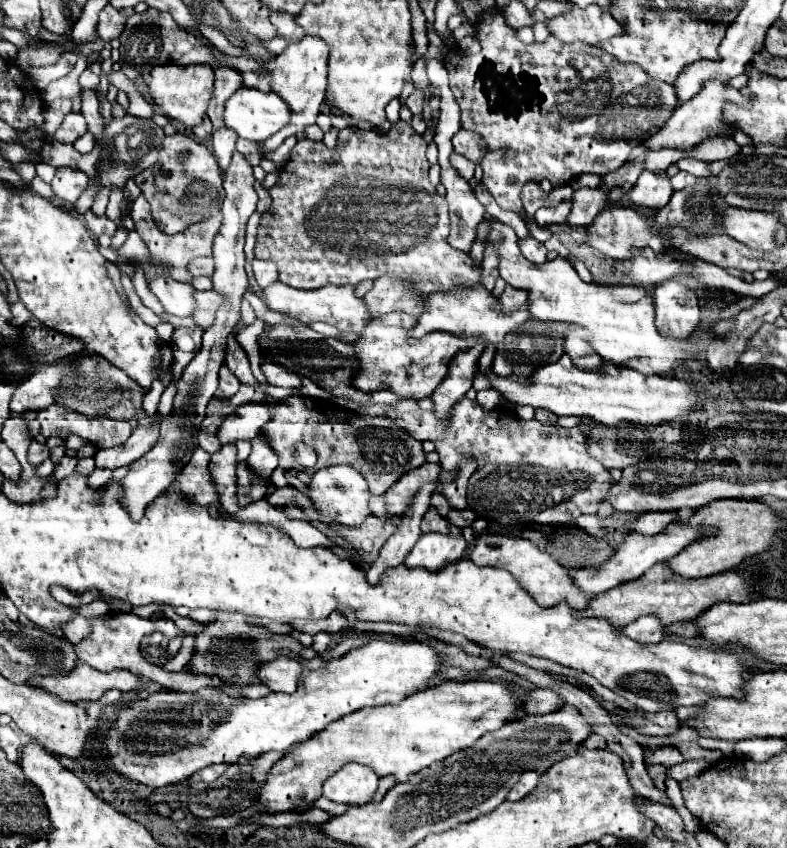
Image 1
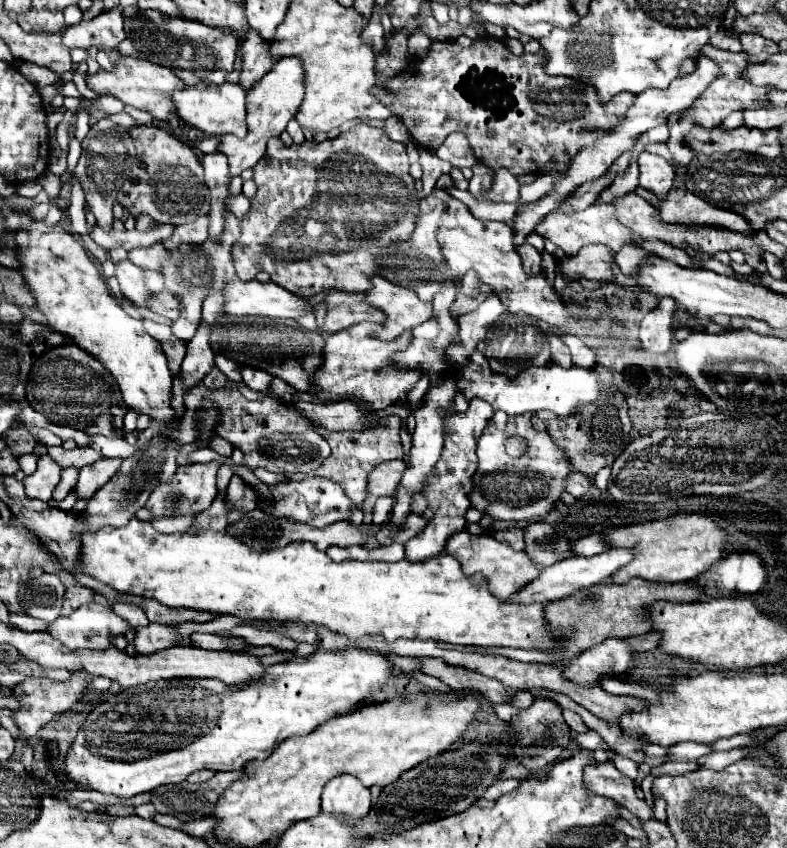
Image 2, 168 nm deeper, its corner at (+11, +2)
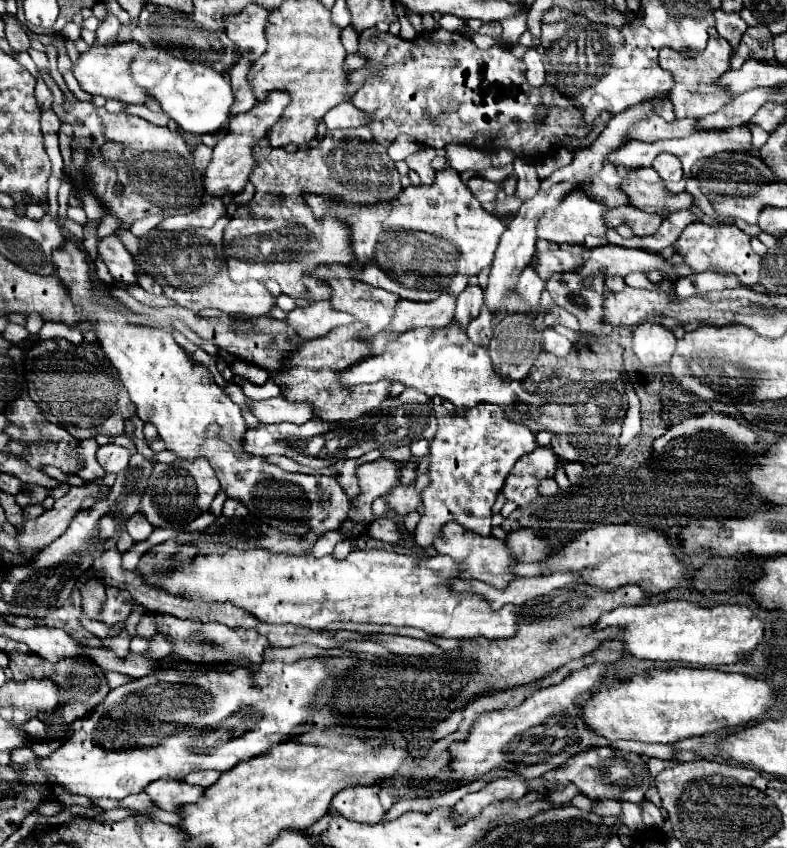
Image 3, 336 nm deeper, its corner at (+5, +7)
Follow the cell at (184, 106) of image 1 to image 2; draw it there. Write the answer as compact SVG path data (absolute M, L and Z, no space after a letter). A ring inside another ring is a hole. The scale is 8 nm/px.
M119 57L113 67L107 69L99 69L95 75L85 77L87 87L91 91L95 91L95 95L111 95L121 99L125 105L131 105L135 109L147 111L151 113L155 119L165 121L169 119L169 115L177 115L173 101L171 101L171 93L175 87L185 87L185 83L181 79L177 79L173 75L171 69L155 65L151 61L143 61L143 59L135 59L135 57Z

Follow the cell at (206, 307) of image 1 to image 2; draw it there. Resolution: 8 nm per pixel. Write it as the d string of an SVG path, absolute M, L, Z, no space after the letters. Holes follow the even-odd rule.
M161 291L161 293L149 297L149 309L157 315L163 315L163 317L169 317L175 321L179 317L179 299L167 291Z

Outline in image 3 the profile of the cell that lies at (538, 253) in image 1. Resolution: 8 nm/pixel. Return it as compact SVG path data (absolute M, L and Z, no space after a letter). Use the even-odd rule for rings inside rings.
M531 262L525 270L523 270L523 276L519 278L519 288L517 288L517 294L521 294L529 306L535 306L541 298L541 292L545 288L545 282L537 276L537 264Z

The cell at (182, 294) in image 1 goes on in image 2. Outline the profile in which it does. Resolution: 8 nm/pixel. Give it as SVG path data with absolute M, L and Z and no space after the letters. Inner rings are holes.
M129 259L115 263L115 277L119 281L121 293L129 301L133 301L135 305L147 305L147 299L151 297L151 293L147 291L143 283L143 271L137 265L133 265Z

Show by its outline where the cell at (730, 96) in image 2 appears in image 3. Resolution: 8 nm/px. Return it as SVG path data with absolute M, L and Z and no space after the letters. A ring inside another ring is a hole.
M709 38L705 52L693 54L693 56L663 48L659 52L659 66L669 70L675 78L675 88L669 92L669 100L671 102L707 102L709 104L707 114L717 112L725 102L731 100L723 92L723 88L719 88L719 84L717 84L717 80L731 68L731 56L733 56L733 48L723 38Z

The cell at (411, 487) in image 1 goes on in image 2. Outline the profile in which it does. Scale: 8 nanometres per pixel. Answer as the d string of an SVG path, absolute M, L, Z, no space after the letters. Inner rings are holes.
M385 461L385 463L377 465L377 469L373 469L373 473L369 473L369 497L361 503L361 509L365 515L365 519L363 519L365 525L371 523L375 499L383 497L383 495L391 497L397 489L405 469L407 469L407 465L403 461Z

